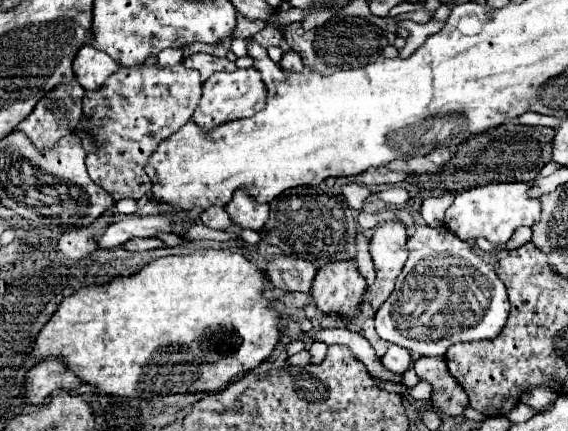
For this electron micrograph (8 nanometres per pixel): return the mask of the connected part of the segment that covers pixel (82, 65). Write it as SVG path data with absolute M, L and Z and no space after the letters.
M83 45L73 61L73 73L83 89L101 87L105 79L113 75L119 67L121 65L115 63L109 55L103 55L103 51L93 49L91 45Z

